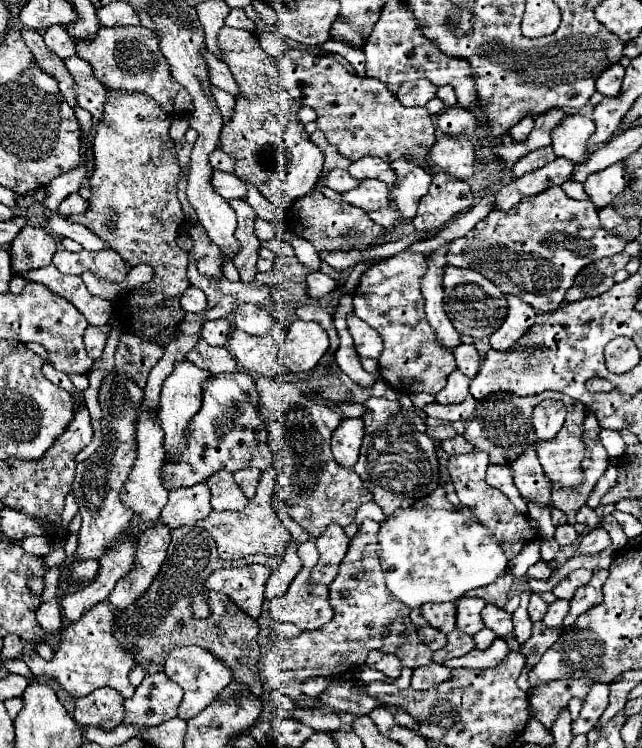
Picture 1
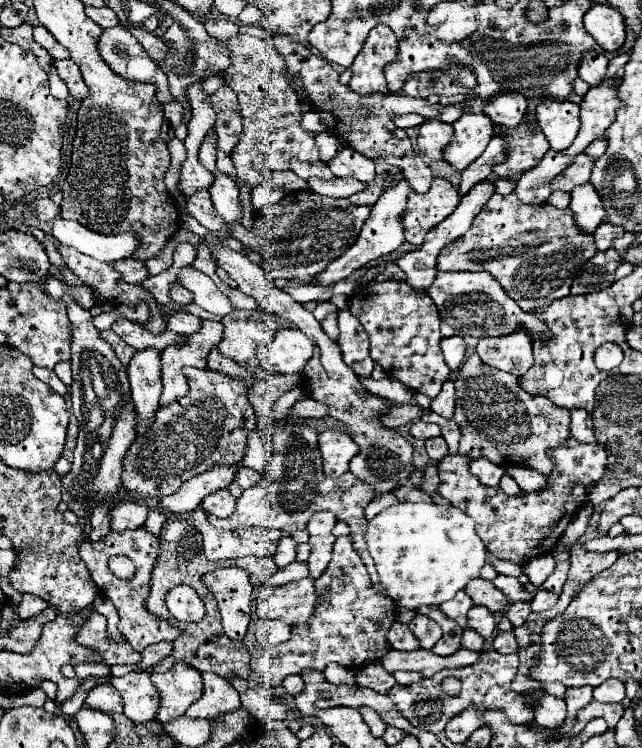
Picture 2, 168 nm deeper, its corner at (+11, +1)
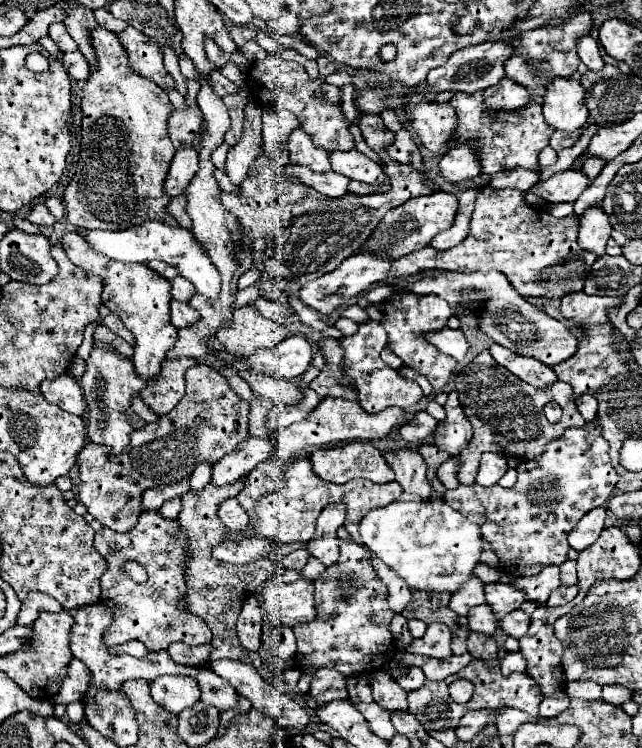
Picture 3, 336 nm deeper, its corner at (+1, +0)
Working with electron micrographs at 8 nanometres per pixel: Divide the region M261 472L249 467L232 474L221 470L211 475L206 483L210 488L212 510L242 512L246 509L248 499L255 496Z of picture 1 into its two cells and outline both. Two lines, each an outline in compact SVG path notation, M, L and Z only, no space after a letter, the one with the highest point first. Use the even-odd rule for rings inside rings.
M249 467L232 473L235 484L241 488L241 491L243 491L247 500L252 499L253 496L255 496L261 472L262 471L257 468Z
M224 470L211 475L206 483L210 488L210 504L215 511L242 512L248 505L247 497L235 484L231 472Z

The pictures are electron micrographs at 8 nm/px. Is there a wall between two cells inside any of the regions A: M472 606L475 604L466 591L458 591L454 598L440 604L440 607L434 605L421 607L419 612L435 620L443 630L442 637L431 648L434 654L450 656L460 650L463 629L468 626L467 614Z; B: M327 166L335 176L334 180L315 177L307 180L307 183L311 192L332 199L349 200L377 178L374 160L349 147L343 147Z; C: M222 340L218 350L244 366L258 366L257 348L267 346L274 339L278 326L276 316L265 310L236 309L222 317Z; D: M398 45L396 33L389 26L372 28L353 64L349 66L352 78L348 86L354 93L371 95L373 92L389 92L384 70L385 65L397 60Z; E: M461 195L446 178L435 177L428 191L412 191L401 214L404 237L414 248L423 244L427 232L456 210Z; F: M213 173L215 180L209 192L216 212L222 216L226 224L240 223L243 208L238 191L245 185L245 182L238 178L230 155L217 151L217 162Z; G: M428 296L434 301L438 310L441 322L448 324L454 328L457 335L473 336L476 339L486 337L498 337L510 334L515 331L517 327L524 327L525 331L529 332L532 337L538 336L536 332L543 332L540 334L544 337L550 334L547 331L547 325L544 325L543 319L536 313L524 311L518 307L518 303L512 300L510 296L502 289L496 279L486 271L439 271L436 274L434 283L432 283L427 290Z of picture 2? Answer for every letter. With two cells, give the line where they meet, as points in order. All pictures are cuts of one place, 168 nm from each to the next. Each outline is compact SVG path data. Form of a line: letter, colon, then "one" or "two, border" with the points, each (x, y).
A: two, border (439, 607), (445, 615), (453, 619), (462, 629)
B: two, border (335, 177), (352, 177), (366, 183)
C: one
D: one
E: one
F: two, border (214, 171), (227, 175), (236, 184), (238, 189)
G: one

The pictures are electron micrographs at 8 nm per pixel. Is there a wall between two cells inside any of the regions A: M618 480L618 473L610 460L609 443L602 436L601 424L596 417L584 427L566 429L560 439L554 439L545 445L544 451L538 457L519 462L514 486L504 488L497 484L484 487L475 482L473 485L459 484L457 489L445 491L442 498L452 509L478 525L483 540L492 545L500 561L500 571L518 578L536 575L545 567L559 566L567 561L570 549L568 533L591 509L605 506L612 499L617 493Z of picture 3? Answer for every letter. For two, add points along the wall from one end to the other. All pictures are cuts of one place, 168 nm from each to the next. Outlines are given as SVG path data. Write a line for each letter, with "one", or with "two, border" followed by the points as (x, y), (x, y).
A: one

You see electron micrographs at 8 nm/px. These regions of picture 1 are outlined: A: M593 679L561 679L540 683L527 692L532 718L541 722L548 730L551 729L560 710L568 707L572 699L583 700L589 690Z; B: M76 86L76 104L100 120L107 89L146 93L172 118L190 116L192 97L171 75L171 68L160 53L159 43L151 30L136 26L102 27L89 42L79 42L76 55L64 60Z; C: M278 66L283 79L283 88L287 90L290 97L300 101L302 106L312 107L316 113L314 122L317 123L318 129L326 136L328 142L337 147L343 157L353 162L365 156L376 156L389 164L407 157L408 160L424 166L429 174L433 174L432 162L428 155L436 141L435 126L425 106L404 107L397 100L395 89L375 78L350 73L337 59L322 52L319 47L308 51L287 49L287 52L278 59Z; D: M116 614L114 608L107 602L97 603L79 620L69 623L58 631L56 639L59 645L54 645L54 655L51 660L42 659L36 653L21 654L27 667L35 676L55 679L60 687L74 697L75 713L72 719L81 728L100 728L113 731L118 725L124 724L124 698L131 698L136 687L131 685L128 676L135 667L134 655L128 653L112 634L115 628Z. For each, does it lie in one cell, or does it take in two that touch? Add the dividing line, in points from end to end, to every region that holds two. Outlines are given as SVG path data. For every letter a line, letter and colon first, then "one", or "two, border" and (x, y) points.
A: one
B: two, border (76, 55), (90, 64), (93, 74), (107, 88)
C: one
D: two, border (123, 698), (114, 688), (100, 686), (76, 699)

